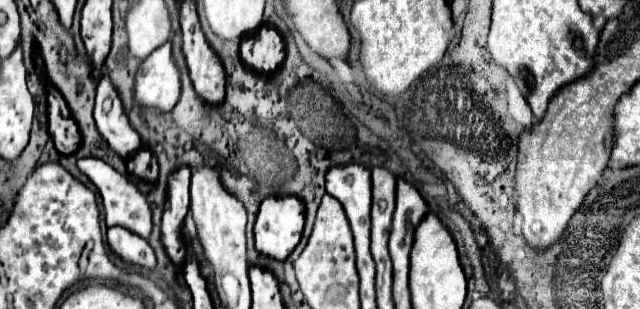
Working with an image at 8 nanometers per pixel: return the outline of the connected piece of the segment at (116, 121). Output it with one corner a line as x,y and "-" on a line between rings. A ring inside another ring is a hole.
108,76
98,82
96,92
96,106
94,106
94,120
96,128
108,146
122,158
136,154
142,148
138,132
128,124
128,118
122,110
122,102
114,86
110,84
-
106,98
110,98
110,106
106,106

